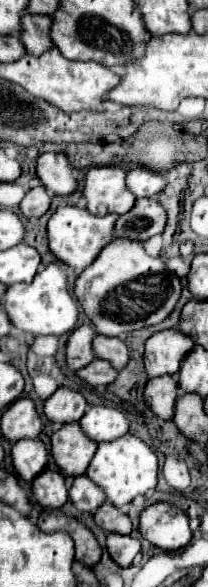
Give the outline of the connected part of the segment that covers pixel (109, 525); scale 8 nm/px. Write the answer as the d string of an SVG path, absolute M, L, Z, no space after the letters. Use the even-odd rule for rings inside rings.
M109 500L95 512L95 522L105 532L117 532L117 534L131 534L131 520L125 512L115 508Z

